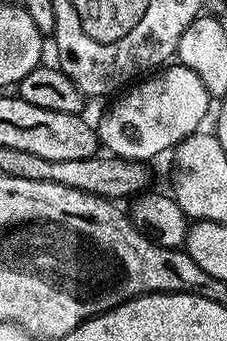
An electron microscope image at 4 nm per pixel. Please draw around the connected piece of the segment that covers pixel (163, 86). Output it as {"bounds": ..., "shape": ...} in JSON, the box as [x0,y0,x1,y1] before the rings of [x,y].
{"bounds":[98,63,210,159],"shape":[[[179,63],[172,64],[148,75],[153,77],[138,82],[129,93],[119,94],[121,97],[113,103],[112,110],[104,117],[104,122],[98,125],[99,138],[102,140],[103,148],[109,154],[121,159],[156,157],[168,144],[169,146],[179,144],[188,133],[195,132],[201,126],[200,120],[207,115],[208,104],[210,104],[208,92],[202,81],[198,79],[198,75],[194,75],[194,71]]]}

